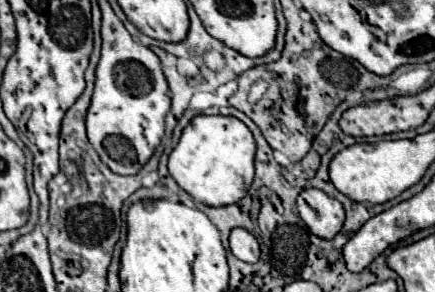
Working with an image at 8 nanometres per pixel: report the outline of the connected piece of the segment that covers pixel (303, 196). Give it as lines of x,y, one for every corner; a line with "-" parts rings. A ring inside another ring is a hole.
315,188
303,190
297,198
297,208
299,208
299,216
303,218
311,234
323,240
335,238
343,228
345,210
341,202
327,196
321,190

